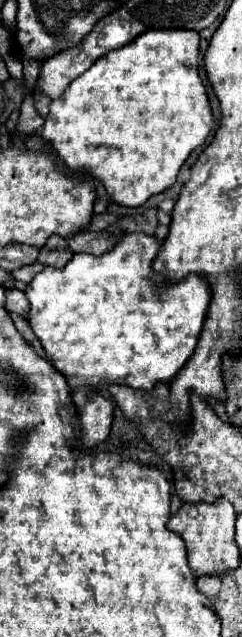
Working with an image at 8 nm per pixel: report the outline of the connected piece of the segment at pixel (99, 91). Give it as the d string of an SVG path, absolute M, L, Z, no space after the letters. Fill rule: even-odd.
M148 30L130 44L108 52L80 74L58 100L52 100L42 138L52 144L70 170L84 170L102 180L116 204L142 206L150 196L176 182L180 166L192 150L206 142L214 126L206 88L198 76L198 46L200 36L194 30Z

